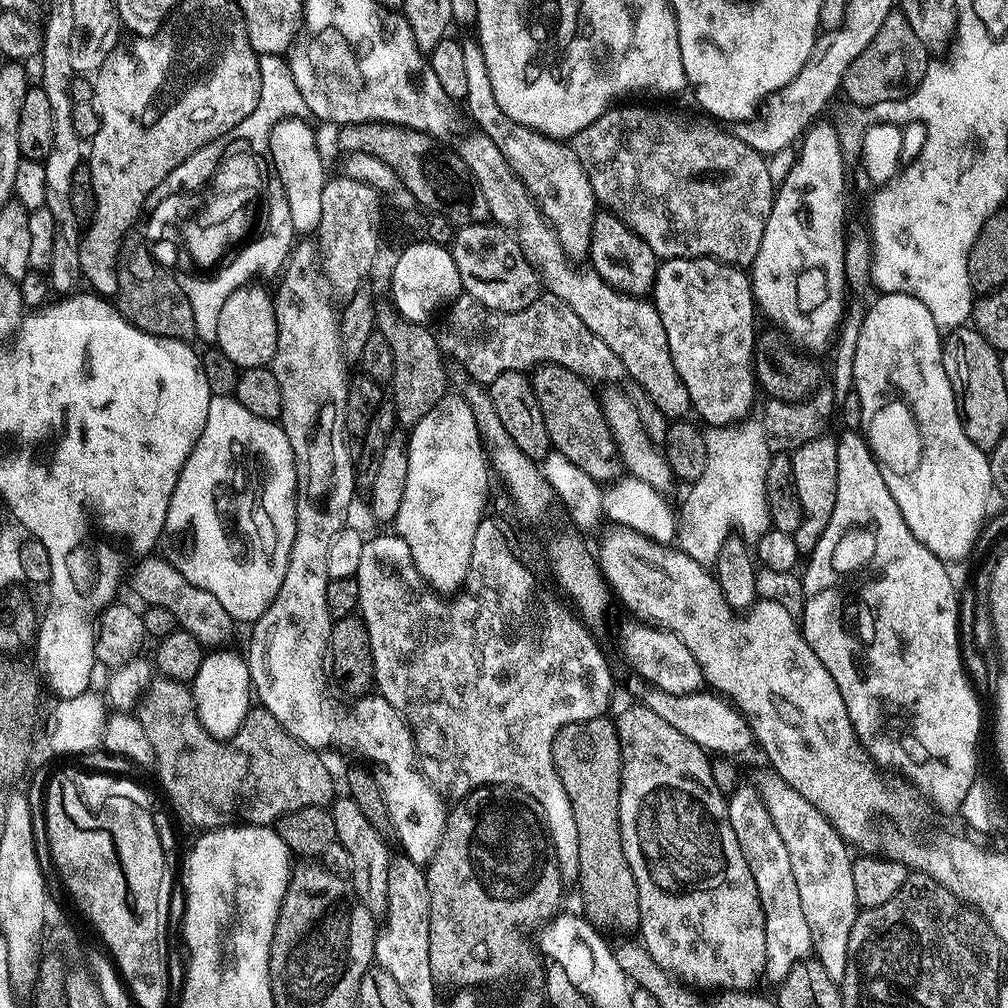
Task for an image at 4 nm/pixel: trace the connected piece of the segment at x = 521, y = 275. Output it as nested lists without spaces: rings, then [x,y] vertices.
[[[495,222],[466,224],[455,229],[456,237],[450,243],[454,266],[458,266],[460,286],[465,293],[473,296],[493,312],[518,312],[526,310],[542,295],[542,277],[536,267],[526,258],[522,246],[508,229]]]

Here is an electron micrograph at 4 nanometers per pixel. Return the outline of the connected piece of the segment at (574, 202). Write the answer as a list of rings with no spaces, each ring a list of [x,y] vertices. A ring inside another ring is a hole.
[[[475,39],[463,41],[462,55],[466,66],[466,98],[462,104],[468,107],[469,118],[480,127],[477,129],[483,135],[490,138],[490,142],[494,142],[494,146],[498,146],[498,150],[502,150],[506,162],[510,162],[514,174],[522,178],[569,255],[574,258],[587,257],[591,223],[598,211],[598,201],[576,152],[563,139],[544,136],[541,132],[522,126],[500,109],[498,102],[494,102],[494,90],[490,90],[486,58]]]

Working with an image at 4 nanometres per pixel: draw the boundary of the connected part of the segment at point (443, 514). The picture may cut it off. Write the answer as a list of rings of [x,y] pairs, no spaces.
[[[445,394],[440,399],[438,406],[434,410],[430,410],[418,423],[411,425],[409,435],[406,440],[406,451],[408,454],[408,473],[406,474],[406,490],[402,494],[402,506],[398,506],[398,514],[394,521],[395,535],[402,538],[402,542],[406,542],[406,546],[410,546],[410,554],[414,558],[414,566],[418,570],[418,574],[423,580],[428,581],[428,585],[433,591],[441,594],[454,594],[457,593],[463,582],[465,585],[466,579],[470,574],[470,567],[472,564],[472,547],[474,546],[474,534],[478,530],[482,517],[485,515],[484,502],[488,498],[488,472],[490,474],[490,466],[486,461],[486,454],[480,450],[482,448],[482,437],[476,419],[474,418],[474,410],[467,402],[463,395],[452,396],[453,394]]]

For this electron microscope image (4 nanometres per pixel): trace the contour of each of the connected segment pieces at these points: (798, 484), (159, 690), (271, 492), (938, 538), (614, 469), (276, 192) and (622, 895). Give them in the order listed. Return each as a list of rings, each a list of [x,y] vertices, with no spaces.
[[[825,434],[806,442],[801,448],[791,453],[790,488],[794,493],[795,507],[800,507],[804,517],[800,525],[794,528],[796,548],[801,554],[811,554],[814,546],[830,522],[830,514],[834,514],[834,502],[838,494],[838,450],[836,436]]]
[[[156,678],[144,689],[134,708],[134,715],[142,724],[142,730],[153,747],[154,769],[170,803],[176,807],[175,815],[189,820],[196,830],[227,828],[241,822],[275,825],[285,812],[293,812],[306,806],[323,808],[334,799],[332,776],[324,765],[319,751],[295,740],[280,725],[278,718],[262,706],[253,707],[246,714],[242,726],[228,740],[216,740],[204,729],[192,697],[191,687],[177,680]]]
[[[235,395],[213,396],[206,414],[206,426],[200,437],[196,439],[196,445],[190,454],[190,458],[186,458],[186,466],[182,466],[182,474],[174,486],[174,494],[170,494],[170,506],[166,510],[166,522],[164,523],[162,537],[163,547],[168,547],[168,551],[166,551],[167,560],[177,568],[178,572],[188,582],[214,594],[214,597],[222,602],[223,609],[233,621],[248,620],[247,622],[255,622],[259,620],[270,606],[270,602],[274,602],[274,598],[282,586],[282,578],[286,578],[286,566],[296,533],[295,495],[296,463],[294,462],[294,450],[290,450],[290,438],[286,438],[286,434],[279,423],[266,418],[258,418],[258,414],[250,414],[250,410],[246,410],[246,406],[242,406],[242,402],[238,402]]]
[[[886,292],[877,297],[872,308],[870,304],[865,311],[862,330],[858,334],[858,350],[854,350],[854,391],[862,402],[862,418],[860,419],[862,435],[870,446],[878,470],[882,474],[882,478],[886,478],[886,486],[890,490],[890,494],[894,494],[894,502],[898,502],[898,510],[902,510],[902,518],[906,522],[906,526],[910,526],[914,538],[918,538],[918,542],[922,542],[926,546],[926,550],[930,550],[939,560],[945,562],[960,560],[963,556],[973,554],[975,542],[979,539],[981,529],[986,524],[984,511],[988,508],[988,495],[994,492],[992,461],[989,453],[974,446],[974,442],[970,442],[970,438],[966,438],[964,423],[960,421],[960,410],[956,407],[956,395],[952,389],[952,383],[946,374],[944,365],[940,363],[942,333],[940,327],[934,322],[933,316],[930,315],[930,310],[926,310],[926,306],[922,306],[922,302],[918,302],[918,298],[914,298],[910,294]]]
[[[553,366],[535,371],[530,379],[538,398],[538,406],[542,406],[546,434],[550,434],[553,449],[566,454],[566,458],[570,458],[574,466],[586,470],[590,478],[601,482],[615,481],[620,476],[619,472],[622,472],[622,461],[616,450],[614,434],[604,417],[601,401],[596,401],[592,393],[593,387],[568,369]]]
[[[279,183],[271,186],[266,212],[268,212],[268,217],[264,220],[264,233],[254,240],[249,239],[236,252],[241,251],[236,257],[233,258],[232,256],[227,263],[217,267],[211,274],[198,274],[202,276],[188,276],[180,280],[186,298],[190,298],[190,307],[194,309],[194,326],[196,327],[196,335],[201,341],[203,339],[208,340],[204,342],[215,341],[218,314],[222,310],[222,304],[226,302],[226,298],[229,298],[230,294],[244,285],[251,285],[257,279],[255,276],[273,276],[273,278],[276,278],[283,273],[284,266],[288,263],[288,258],[292,254],[294,241],[297,239],[298,233],[290,220],[290,208],[287,205],[283,187]]]
[[[607,715],[595,716],[589,720],[562,726],[562,730],[558,730],[552,743],[552,757],[558,770],[558,778],[562,782],[562,790],[566,790],[566,798],[570,798],[570,806],[574,810],[574,823],[578,825],[574,844],[576,844],[576,864],[580,867],[580,896],[584,899],[583,915],[589,918],[601,916],[606,923],[613,924],[616,928],[636,930],[640,926],[638,886],[634,882],[630,862],[626,862],[620,833],[620,739],[615,723],[608,719]]]

